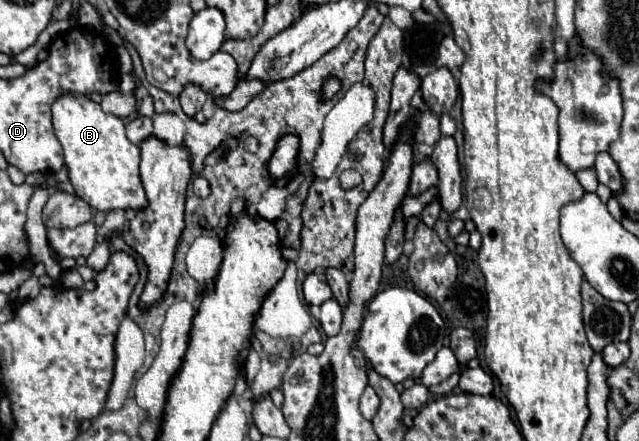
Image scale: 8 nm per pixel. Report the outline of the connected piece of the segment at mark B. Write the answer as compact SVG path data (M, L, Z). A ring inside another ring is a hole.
M61 94L51 104L53 130L63 146L65 166L75 194L95 210L143 210L147 196L139 178L139 146L127 140L121 118L105 114L85 94Z

